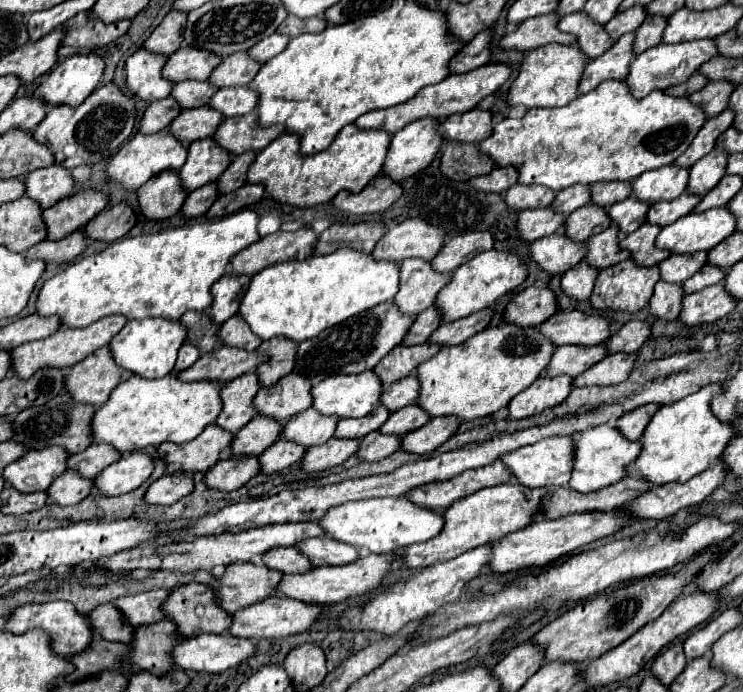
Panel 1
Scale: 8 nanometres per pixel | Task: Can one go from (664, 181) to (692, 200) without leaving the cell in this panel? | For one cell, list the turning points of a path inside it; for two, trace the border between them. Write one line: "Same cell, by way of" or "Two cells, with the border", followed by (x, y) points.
Two cells, with the border (650, 206), (655, 203), (660, 203), (661, 201), (672, 201), (673, 199), (678, 199), (682, 194), (687, 193)

